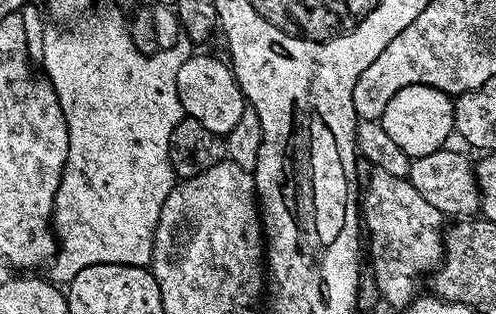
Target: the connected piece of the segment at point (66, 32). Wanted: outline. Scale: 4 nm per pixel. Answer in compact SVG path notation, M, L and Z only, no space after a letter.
M90 20L79 28L62 28L59 32L47 31L44 42L44 58L41 67L46 68L45 75L56 90L56 98L64 110L64 118L68 122L68 162L64 166L62 181L56 192L54 218L52 227L58 241L58 251L49 265L48 273L51 281L66 286L80 270L88 270L88 266L101 264L127 264L137 268L145 268L154 258L154 231L160 218L160 210L176 183L174 167L170 161L170 139L172 130L184 119L180 94L176 90L176 74L180 74L180 66L184 66L188 52L181 43L171 48L159 48L150 56L146 56L132 42L129 31L118 20Z

